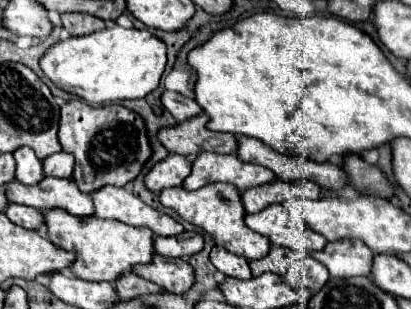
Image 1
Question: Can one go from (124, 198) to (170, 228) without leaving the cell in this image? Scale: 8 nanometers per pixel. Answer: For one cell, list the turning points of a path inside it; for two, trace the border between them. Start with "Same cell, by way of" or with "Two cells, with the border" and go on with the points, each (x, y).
Same cell, by way of (133, 209), (151, 220)

